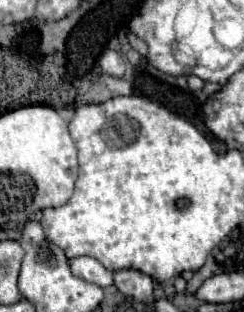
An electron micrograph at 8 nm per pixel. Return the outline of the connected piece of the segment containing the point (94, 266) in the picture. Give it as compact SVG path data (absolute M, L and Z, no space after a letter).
M76 257L76 259L70 259L70 269L76 277L84 279L84 281L90 281L98 287L110 287L114 283L114 273L104 269L96 259L92 257Z

